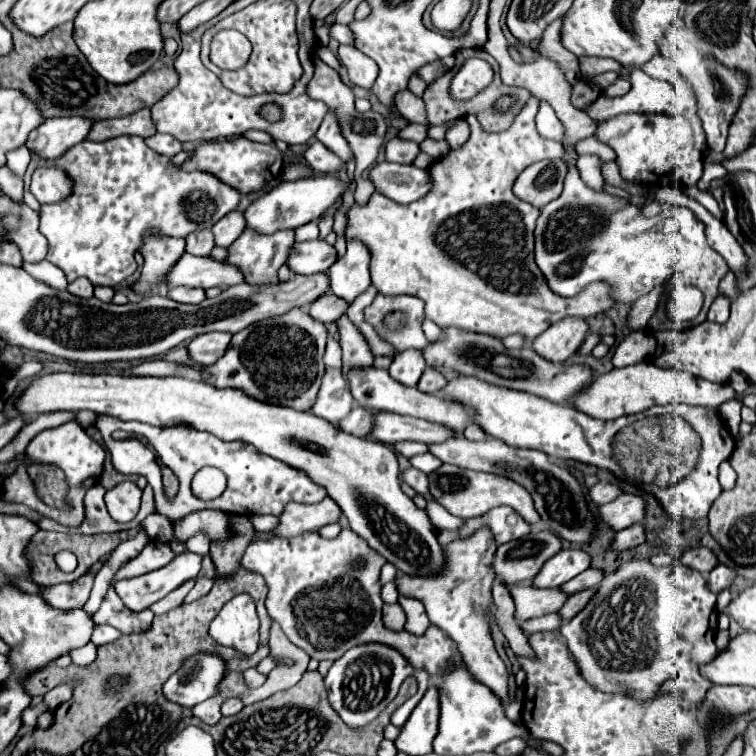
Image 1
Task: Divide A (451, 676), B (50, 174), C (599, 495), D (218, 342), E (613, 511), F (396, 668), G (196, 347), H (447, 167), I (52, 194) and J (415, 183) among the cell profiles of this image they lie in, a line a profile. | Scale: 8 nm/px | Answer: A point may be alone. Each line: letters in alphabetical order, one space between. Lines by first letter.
A
B I
C
D G
E
F
H
J

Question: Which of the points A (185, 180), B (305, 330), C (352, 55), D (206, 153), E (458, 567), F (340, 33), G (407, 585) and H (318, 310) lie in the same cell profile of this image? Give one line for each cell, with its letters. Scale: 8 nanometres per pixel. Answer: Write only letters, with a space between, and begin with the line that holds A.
A
B
C
D
E G
F
H

